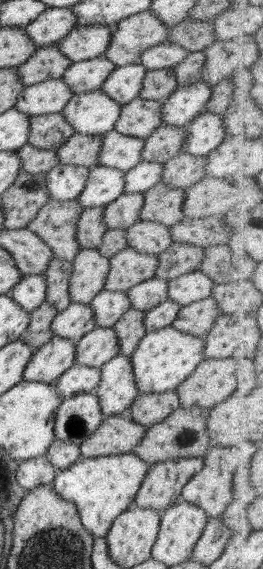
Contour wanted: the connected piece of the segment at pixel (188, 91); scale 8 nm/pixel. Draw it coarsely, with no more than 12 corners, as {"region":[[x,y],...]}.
{"region":[[180,85],[163,103],[164,124],[186,126],[205,111],[212,88]]}

